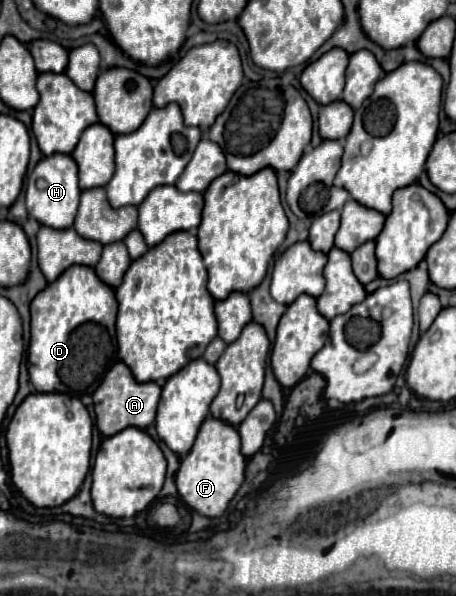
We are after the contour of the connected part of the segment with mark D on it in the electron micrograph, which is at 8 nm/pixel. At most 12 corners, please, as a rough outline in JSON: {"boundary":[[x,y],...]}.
{"boundary":[[71,265],[31,303],[29,379],[81,397],[113,363],[117,299]]}

